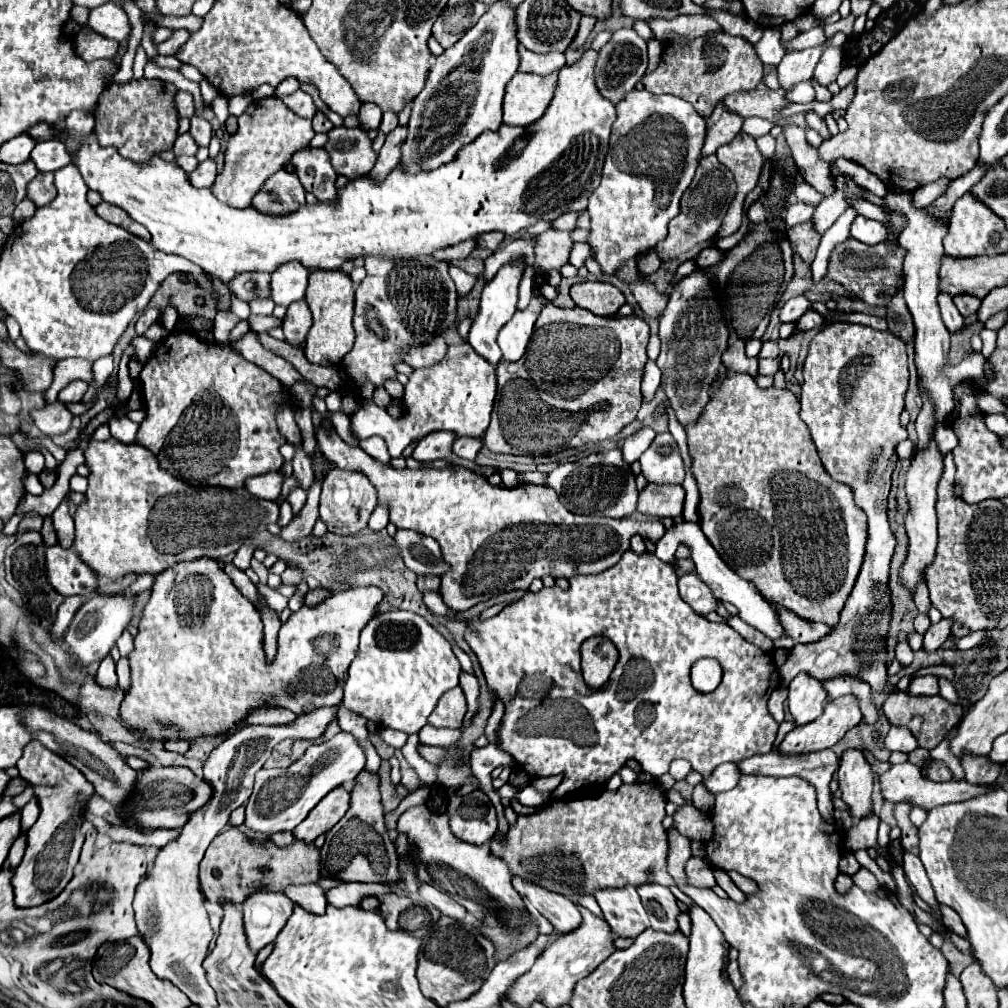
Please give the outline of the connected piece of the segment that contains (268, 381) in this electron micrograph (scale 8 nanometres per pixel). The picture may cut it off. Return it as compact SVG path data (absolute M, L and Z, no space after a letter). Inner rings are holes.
M171 332L167 338L163 338L157 348L155 348L155 356L145 364L145 368L139 374L141 378L141 388L143 388L143 398L145 398L145 408L147 408L147 416L145 420L139 424L137 430L137 438L135 444L139 446L147 446L147 450L151 450L157 456L157 462L163 470L169 470L169 474L181 478L181 482L189 482L189 484L207 484L207 486L221 486L221 488L241 488L245 478L251 476L259 476L265 472L273 472L273 470L281 470L283 466L283 456L279 454L279 446L285 442L283 436L277 430L275 424L275 410L279 406L281 400L281 382L277 378L273 378L271 374L267 374L265 370L261 370L259 366L253 366L251 362L247 362L241 354L233 352L229 346L205 346L205 342L201 342L199 336L189 334L189 332ZM195 402L195 412L189 412L189 416L183 416L187 408L191 408Z

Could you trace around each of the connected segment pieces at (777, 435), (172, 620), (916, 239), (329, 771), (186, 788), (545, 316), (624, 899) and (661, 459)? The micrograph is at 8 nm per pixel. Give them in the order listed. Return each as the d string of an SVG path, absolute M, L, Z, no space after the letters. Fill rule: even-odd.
M727 372L727 378L723 384L713 392L711 402L705 406L701 418L697 424L689 426L687 430L687 444L689 452L693 458L693 476L697 480L699 492L701 492L701 504L699 504L699 516L701 516L701 530L713 544L713 548L719 552L719 556L729 564L741 578L753 582L761 596L771 602L771 604L781 604L795 614L799 614L805 620L811 622L823 622L827 626L833 626L839 618L839 612L843 610L843 604L847 596L851 594L851 588L857 580L863 554L865 554L865 540L867 540L867 520L861 508L855 506L851 488L835 482L823 468L815 442L807 430L807 426L799 418L799 400L789 388L765 388L761 390L755 380L749 374L737 374L737 372Z
M199 558L193 562L181 562L175 564L173 568L165 570L163 574L157 576L155 584L153 584L153 594L149 604L145 606L143 618L139 622L139 632L135 636L135 648L131 652L131 690L127 690L125 700L121 704L121 720L125 724L125 728L129 730L129 734L133 734L137 740L143 742L167 742L167 740L185 740L185 742L197 742L201 738L213 738L213 736L223 736L229 730L233 730L235 726L239 726L253 710L257 708L287 708L293 714L303 714L303 712L313 712L317 708L323 706L339 706L341 704L341 694L343 694L343 686L347 680L347 670L349 664L355 658L357 652L357 644L359 644L359 632L363 630L363 626L375 616L375 606L381 602L383 592L377 590L375 586L359 586L359 588L351 588L345 590L341 594L335 594L331 598L327 598L325 602L317 604L317 606L303 606L299 612L291 614L287 618L287 622L283 622L281 630L278 632L277 654L271 662L267 662L265 656L265 648L263 648L263 626L261 620L257 616L255 606L237 590L237 586L233 586L233 582L229 582L229 576L219 568L219 564L211 558Z
M867 191L863 198L889 212L895 212L907 218L907 226L899 232L897 240L899 240L899 246L905 250L903 284L905 284L905 302L915 320L915 364L919 370L919 380L923 388L929 392L937 408L937 416L935 416L937 424L943 424L947 414L950 414L954 408L953 386L963 380L981 380L981 372L985 366L983 354L975 350L969 350L959 366L951 366L947 362L950 332L944 325L937 306L937 294L939 294L937 282L939 282L939 264L941 264L941 258L945 256L941 240L949 232L949 218L945 218L945 222L937 222L937 214L929 214L929 206L917 208L909 192L887 192L887 196L880 198Z
M339 732L335 738L325 740L319 746L309 746L299 762L293 762L289 768L259 770L253 792L245 804L245 826L263 834L293 830L327 792L341 784L351 788L363 766L365 754L361 746L353 740L351 734Z
M151 766L139 776L137 782L137 796L133 792L129 804L125 806L125 816L135 820L137 826L157 830L157 828L181 828L189 820L189 814L193 810L199 810L213 798L213 788L209 788L209 782L195 776L189 768L175 768L175 766Z
M551 302L545 304L545 308L539 314L539 320L535 324L535 332L529 340L525 358L517 360L517 362L505 362L501 360L497 364L497 398L495 398L495 408L491 414L491 424L483 436L485 446L491 452L497 454L529 454L529 456L543 456L543 454L555 454L559 450L565 448L577 448L583 446L587 442L601 442L607 438L613 438L615 434L619 434L623 430L623 426L627 426L629 422L635 420L639 406L641 406L641 378L643 378L643 368L647 362L647 340L649 340L649 326L645 320L637 318L637 316L621 316L621 318L603 318L603 316L595 316L589 310L583 310L579 306L575 306L573 310L567 308L557 308Z
M623 886L597 890L595 898L615 936L635 938L635 934L641 934L649 928L649 914L643 908L637 888Z
M669 432L657 434L653 444L639 458L639 462L647 482L659 482L659 484L683 482L683 476L685 476L683 460L681 460L677 442Z

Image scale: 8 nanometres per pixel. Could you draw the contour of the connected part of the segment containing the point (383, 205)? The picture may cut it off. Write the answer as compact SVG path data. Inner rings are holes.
M587 46L575 64L559 70L553 102L549 104L549 110L533 122L533 126L515 128L503 124L495 132L487 130L477 140L469 142L469 146L461 148L461 154L457 154L453 162L441 164L441 168L435 170L419 170L411 174L403 166L397 166L381 182L373 182L369 176L349 180L349 184L337 188L337 202L305 204L293 214L271 216L255 210L253 206L243 210L231 208L217 200L213 188L195 188L189 182L189 174L179 166L161 158L153 158L151 164L137 166L135 162L121 158L115 148L101 148L95 134L91 134L79 148L75 164L91 190L99 192L105 202L121 206L133 220L151 232L151 244L157 250L177 254L199 264L205 272L221 278L225 284L241 272L273 272L277 266L291 260L301 262L309 270L333 270L353 264L355 258L415 258L445 246L453 246L465 238L477 238L485 232L497 230L505 236L513 236L539 220L555 220L569 210L581 212L587 208L589 196L601 184L609 132L615 120L615 106L599 94L595 84L597 54L597 50Z

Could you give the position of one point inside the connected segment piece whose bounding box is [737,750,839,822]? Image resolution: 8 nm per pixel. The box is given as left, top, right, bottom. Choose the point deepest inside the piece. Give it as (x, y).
(817, 768)

